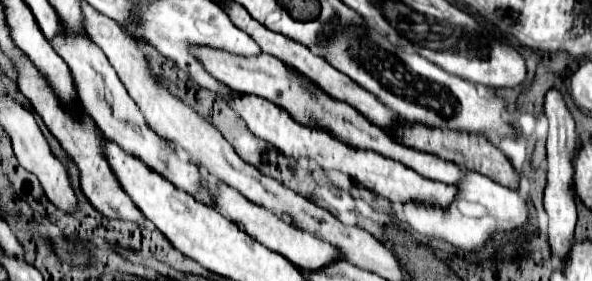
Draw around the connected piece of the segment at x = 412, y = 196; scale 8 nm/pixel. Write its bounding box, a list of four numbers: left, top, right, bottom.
[226,94,456,206]

